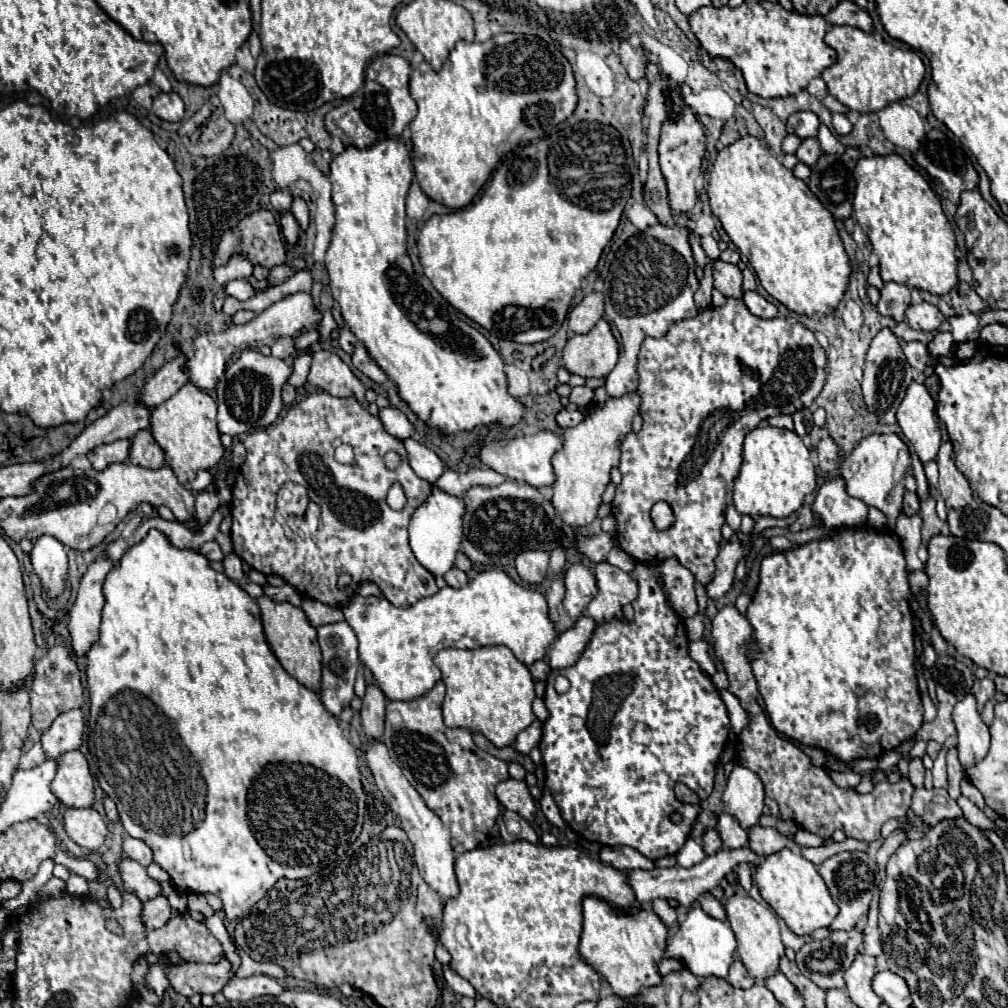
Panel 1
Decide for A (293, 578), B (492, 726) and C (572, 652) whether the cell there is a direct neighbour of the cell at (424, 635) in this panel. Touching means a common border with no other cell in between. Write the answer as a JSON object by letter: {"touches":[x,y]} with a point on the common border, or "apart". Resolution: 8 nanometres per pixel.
{"A":{"touches":[411,603]},"B":{"touches":[474,648]},"C":{"touches":[551,643]}}

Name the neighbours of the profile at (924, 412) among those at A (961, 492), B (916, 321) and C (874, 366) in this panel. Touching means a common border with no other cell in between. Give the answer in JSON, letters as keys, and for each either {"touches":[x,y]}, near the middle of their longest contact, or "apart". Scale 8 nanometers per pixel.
{"A":{"touches":[938,451]},"B":"apart","C":{"touches":[901,399]}}

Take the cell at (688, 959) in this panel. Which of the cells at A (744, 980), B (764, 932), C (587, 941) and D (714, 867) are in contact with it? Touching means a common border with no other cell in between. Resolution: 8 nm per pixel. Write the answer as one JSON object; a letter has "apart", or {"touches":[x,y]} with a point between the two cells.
{"A":{"touches":[729,967]},"B":{"touches":[735,936]},"C":{"touches":[665,945]},"D":{"touches":[690,906]}}

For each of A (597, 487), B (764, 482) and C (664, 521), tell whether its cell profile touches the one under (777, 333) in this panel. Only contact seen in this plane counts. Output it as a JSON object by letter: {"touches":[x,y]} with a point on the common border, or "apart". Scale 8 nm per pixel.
{"A":{"touches":[620,448]},"B":{"touches":[741,451]},"C":{"touches":[651,519]}}

